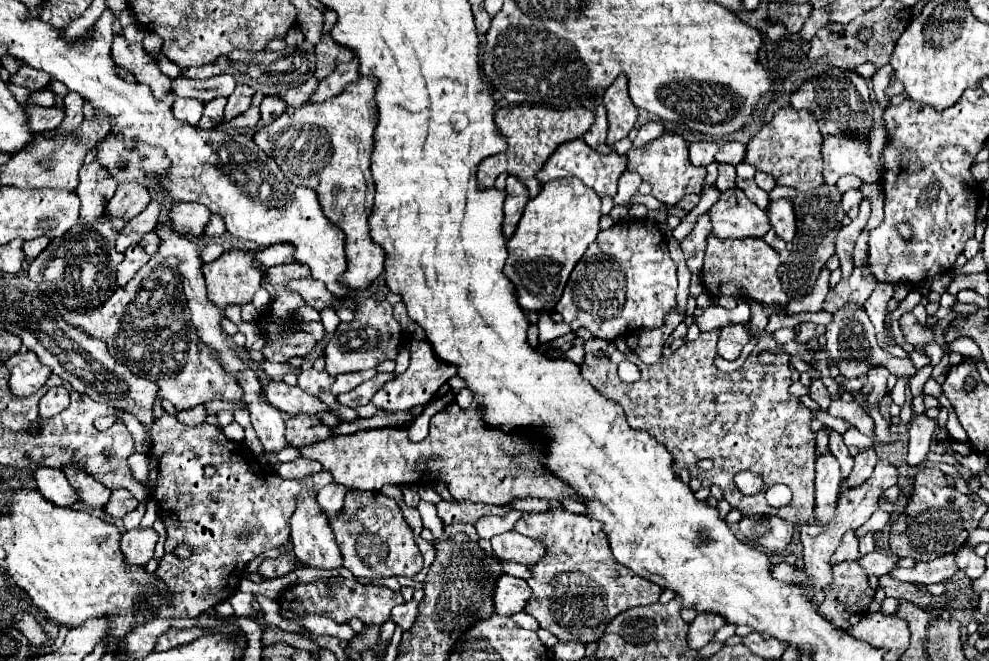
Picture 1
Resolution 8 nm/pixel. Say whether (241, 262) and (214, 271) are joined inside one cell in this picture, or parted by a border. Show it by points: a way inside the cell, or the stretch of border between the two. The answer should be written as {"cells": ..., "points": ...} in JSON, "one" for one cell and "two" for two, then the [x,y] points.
{"cells":"one","points":[[226,267]]}

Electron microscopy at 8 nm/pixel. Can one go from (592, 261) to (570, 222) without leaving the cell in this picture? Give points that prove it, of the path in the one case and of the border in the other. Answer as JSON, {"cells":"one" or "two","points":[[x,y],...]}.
{"cells":"two","points":[[554,311],[557,302],[561,299],[571,272],[575,269],[577,262],[581,260],[587,248],[595,242],[601,230]]}

